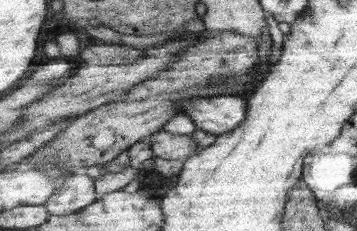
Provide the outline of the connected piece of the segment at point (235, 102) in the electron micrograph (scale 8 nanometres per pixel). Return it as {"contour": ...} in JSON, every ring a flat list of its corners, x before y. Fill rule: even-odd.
{"contour":[[228,93,188,98,181,105,198,128,215,136,236,129,246,119,247,109,248,100]]}

